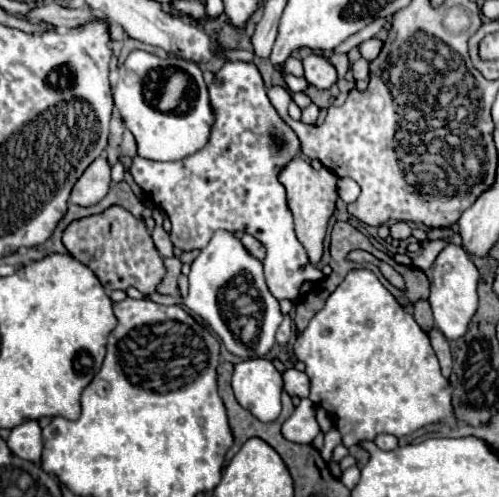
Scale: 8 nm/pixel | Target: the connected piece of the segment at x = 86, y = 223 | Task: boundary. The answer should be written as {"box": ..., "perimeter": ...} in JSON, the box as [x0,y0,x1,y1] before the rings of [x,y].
{"box":[62,205,166,295],"perimeter":[[[110,205],[98,215],[88,215],[72,221],[62,233],[62,243],[72,257],[96,273],[106,291],[136,287],[140,293],[150,295],[156,293],[158,285],[166,277],[164,259],[154,247],[150,231],[140,219],[136,219],[120,205]]]}

